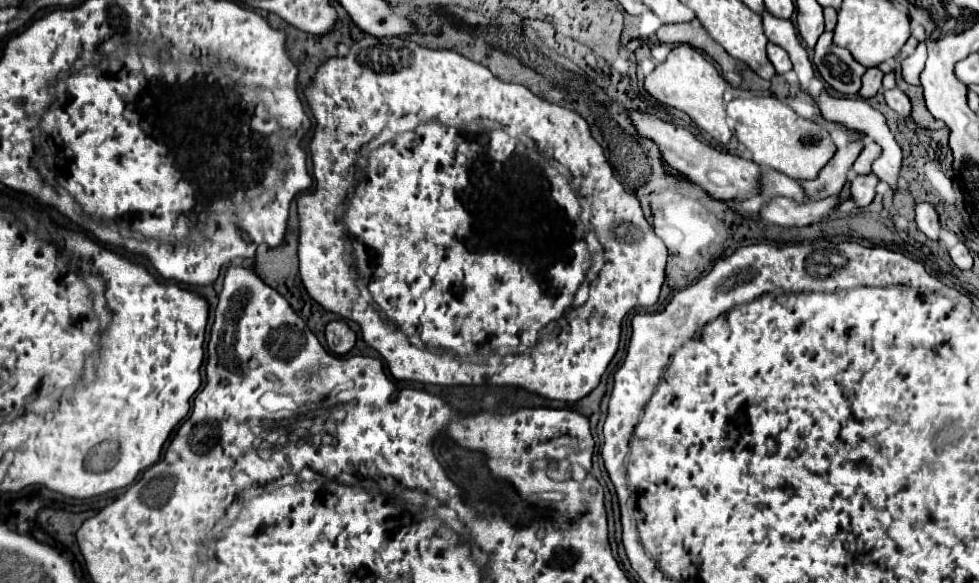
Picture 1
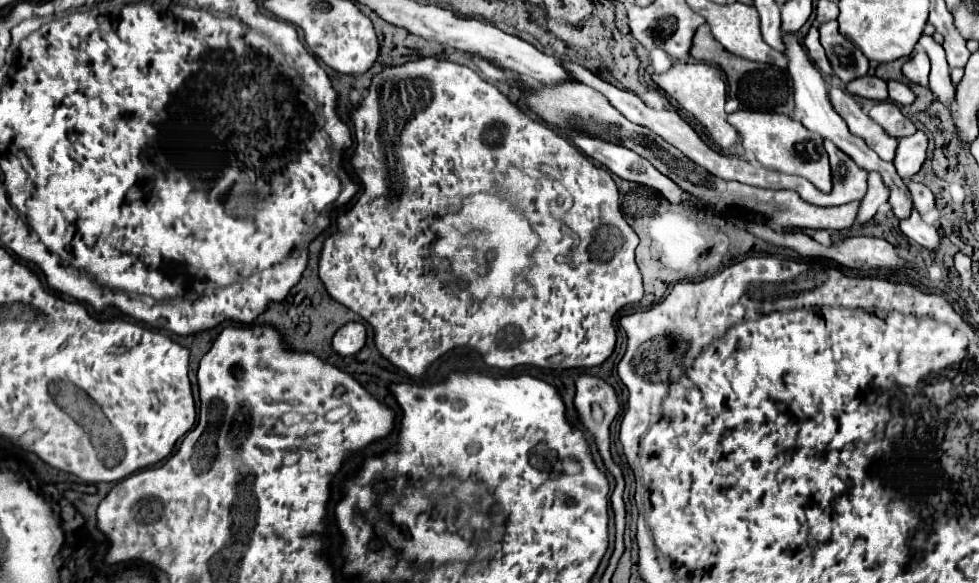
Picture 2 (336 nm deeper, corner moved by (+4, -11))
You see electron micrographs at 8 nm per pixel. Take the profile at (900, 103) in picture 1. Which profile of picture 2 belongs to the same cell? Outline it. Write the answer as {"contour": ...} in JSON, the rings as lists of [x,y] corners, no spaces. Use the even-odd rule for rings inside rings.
{"contour":[[[891,81],[889,83],[889,101],[901,107],[909,107],[915,101],[915,95],[911,93],[911,89],[899,81]]]}

